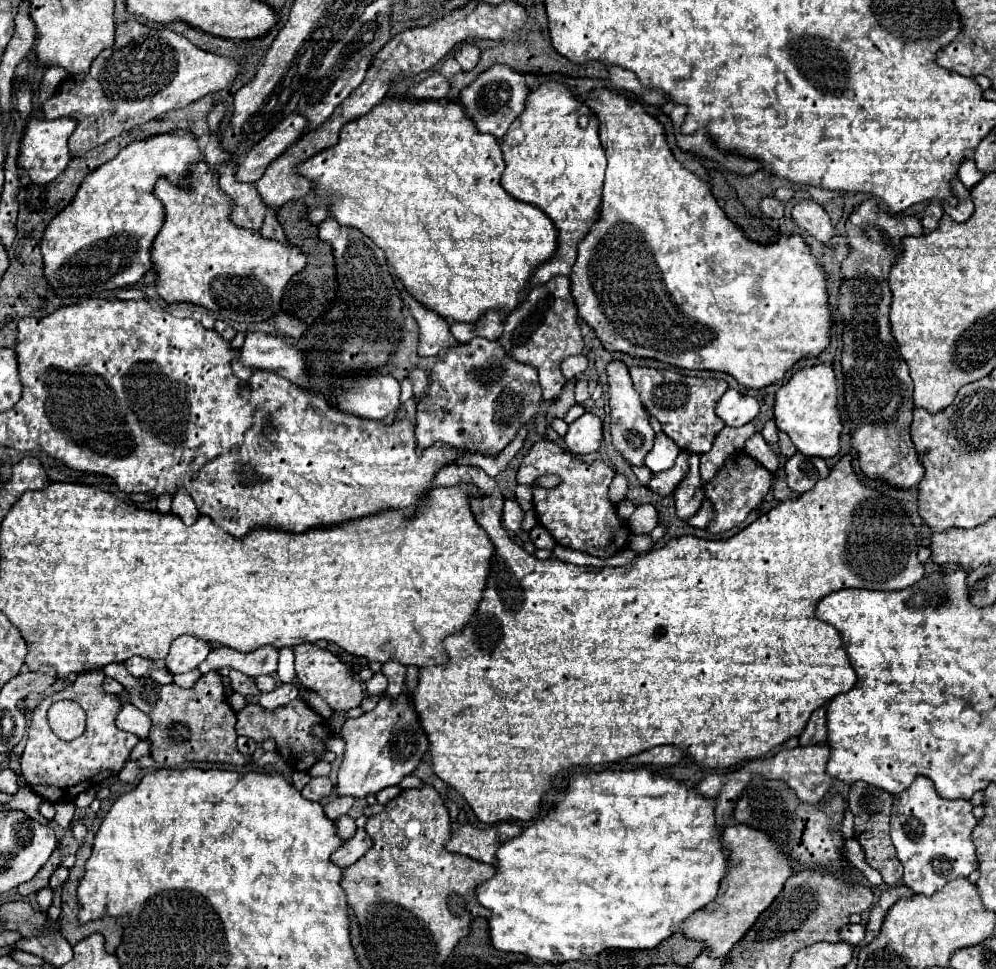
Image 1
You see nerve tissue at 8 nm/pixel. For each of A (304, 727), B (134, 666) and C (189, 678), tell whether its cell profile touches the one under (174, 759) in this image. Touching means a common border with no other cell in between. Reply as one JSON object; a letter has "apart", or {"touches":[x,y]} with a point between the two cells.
{"A":{"touches":[235,724]},"B":{"touches":[132,674]},"C":{"touches":[187,688]}}

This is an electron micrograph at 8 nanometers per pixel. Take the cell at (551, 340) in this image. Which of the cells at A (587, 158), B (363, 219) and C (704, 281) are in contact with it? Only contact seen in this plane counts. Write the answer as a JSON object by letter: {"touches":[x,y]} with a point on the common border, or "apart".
{"A":{"touches":[550,279]},"B":{"touches":[521,300]},"C":{"touches":[574,299]}}

